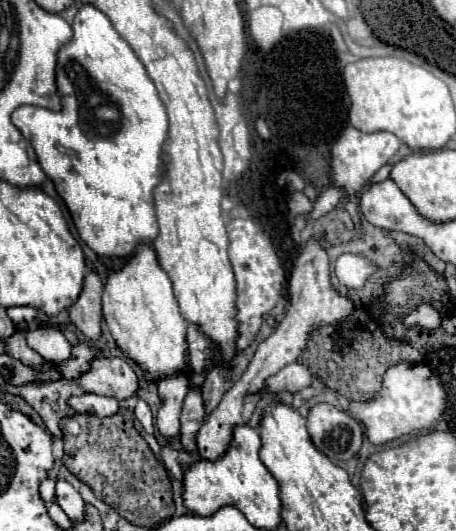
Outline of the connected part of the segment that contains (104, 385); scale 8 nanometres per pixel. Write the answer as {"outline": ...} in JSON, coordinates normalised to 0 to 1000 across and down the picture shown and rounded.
{"outline":[[[206,674],[193,701],[167,716],[189,738],[250,746],[272,753],[303,734],[303,712],[281,678],[268,674]]]}

